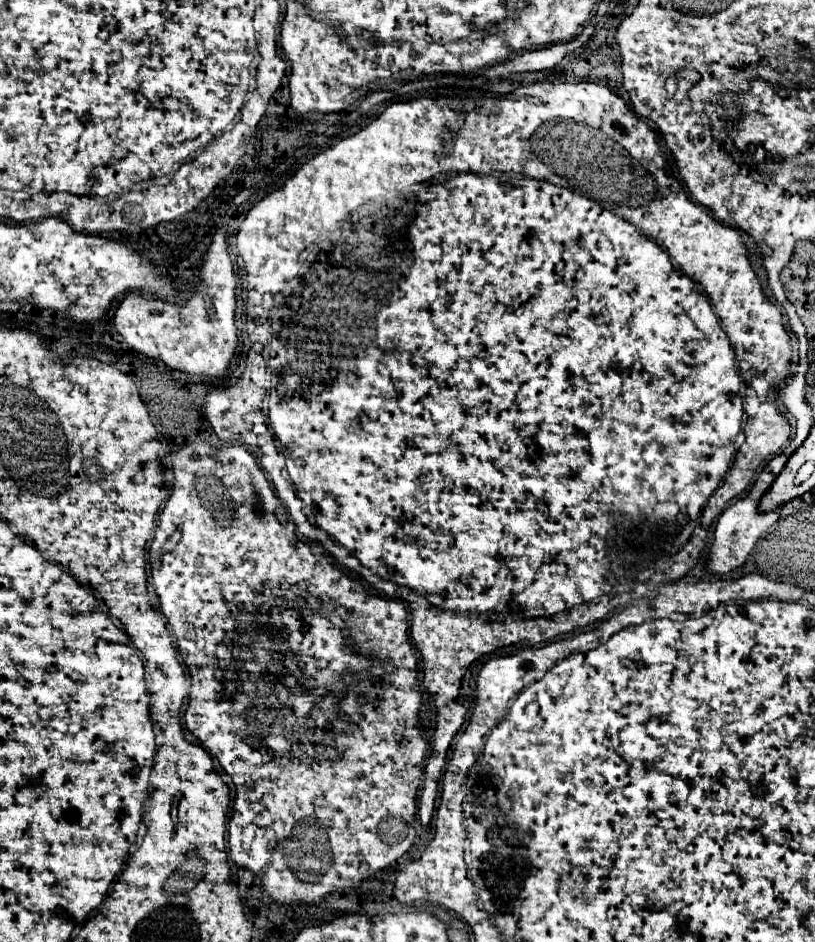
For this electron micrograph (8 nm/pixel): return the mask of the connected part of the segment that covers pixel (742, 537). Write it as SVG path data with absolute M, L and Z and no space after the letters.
M773 459L757 477L755 485L751 487L749 495L745 499L737 499L717 521L717 529L715 529L715 535L711 539L711 545L709 545L709 561L707 561L707 571L713 573L713 575L723 575L723 573L729 573L733 571L735 567L741 567L747 557L751 553L751 549L755 547L755 543L758 542L763 535L767 534L767 529L773 525L773 519L779 519L779 511L771 511L767 515L759 515L757 513L757 505L759 505L759 499L765 495L765 491L771 487L771 483L775 481L775 477L779 475L781 467L785 465L783 459Z

